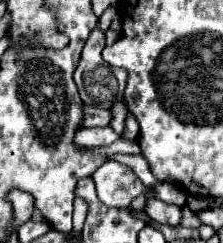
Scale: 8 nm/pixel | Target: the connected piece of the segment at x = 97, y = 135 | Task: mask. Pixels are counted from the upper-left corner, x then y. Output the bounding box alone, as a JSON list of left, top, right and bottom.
[75,127,119,145]

